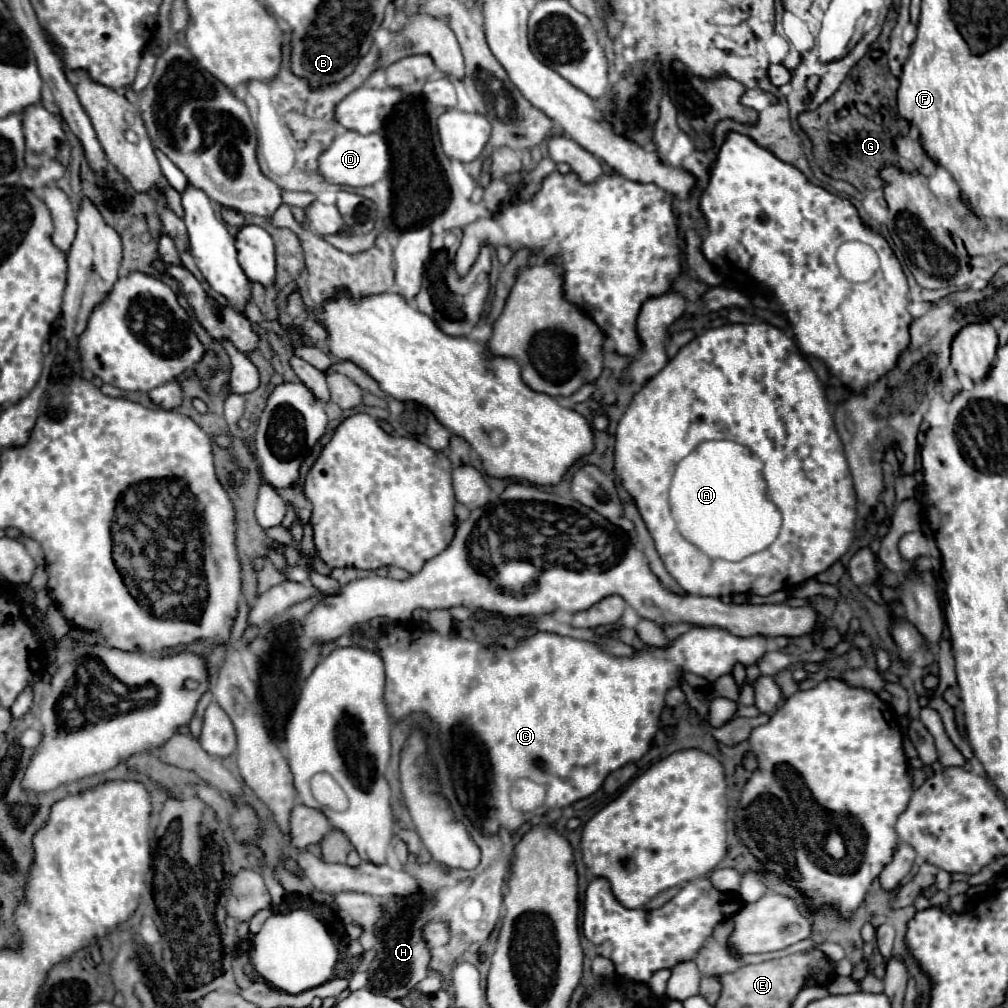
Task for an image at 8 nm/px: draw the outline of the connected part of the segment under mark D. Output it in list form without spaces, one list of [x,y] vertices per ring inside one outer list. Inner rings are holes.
[[[346,130],[334,138],[330,148],[318,160],[318,172],[332,184],[344,186],[370,186],[378,180],[386,178],[390,172],[390,152],[383,132],[372,134],[358,134],[354,130]]]

